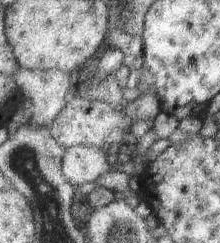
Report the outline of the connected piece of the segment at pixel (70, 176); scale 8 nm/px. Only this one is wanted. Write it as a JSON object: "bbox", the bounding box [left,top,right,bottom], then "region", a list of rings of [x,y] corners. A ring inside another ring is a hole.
{"bbox":[62,146,112,186],"region":[[[74,146],[66,147],[62,162],[65,178],[74,186],[97,181],[100,176],[112,170],[105,153],[97,147]]]}

